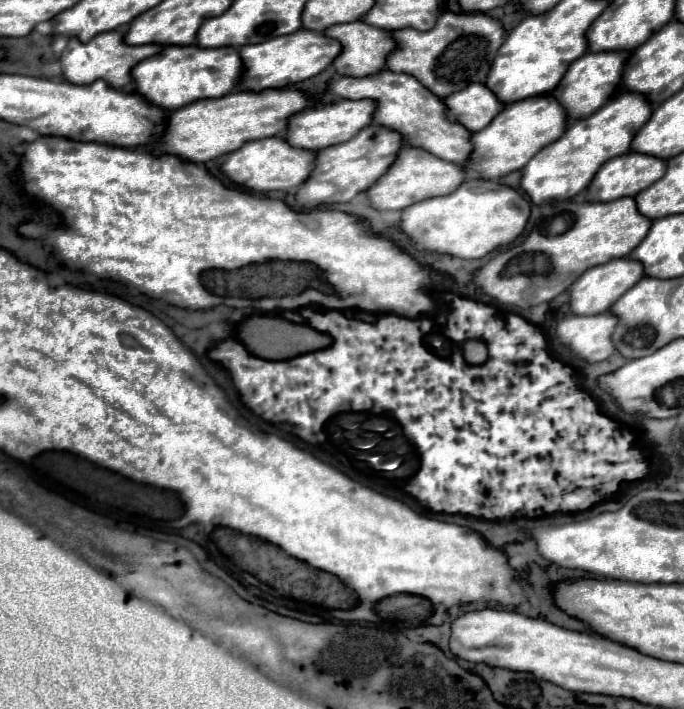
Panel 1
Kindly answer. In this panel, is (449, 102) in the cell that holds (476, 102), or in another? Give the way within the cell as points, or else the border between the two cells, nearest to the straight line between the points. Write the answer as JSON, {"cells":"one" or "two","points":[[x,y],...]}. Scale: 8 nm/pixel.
{"cells":"one","points":[[462,110]]}

